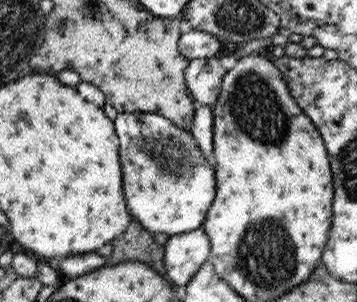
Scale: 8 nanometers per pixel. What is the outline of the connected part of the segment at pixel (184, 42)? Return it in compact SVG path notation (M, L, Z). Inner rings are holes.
M190 30L177 39L177 47L183 59L193 60L214 57L220 48L220 42L214 35L204 31Z

